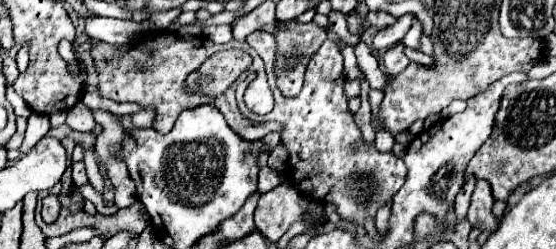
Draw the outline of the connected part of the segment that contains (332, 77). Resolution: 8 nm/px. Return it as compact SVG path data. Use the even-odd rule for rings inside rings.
M255 31L245 39L265 61L265 73L269 87L275 97L275 107L271 113L259 117L253 115L243 103L243 91L251 79L245 79L237 85L237 105L239 111L251 121L279 121L285 125L283 143L289 149L289 175L299 173L297 189L309 193L315 201L335 203L341 219L363 223L367 215L375 215L383 203L389 203L391 197L399 191L401 159L393 153L379 153L375 145L367 147L361 139L353 115L347 109L347 95L343 91L345 73L343 73L343 55L339 53L335 41L327 39L319 51L311 57L304 75L301 93L293 99L287 99L275 87L275 37L271 33ZM361 139L359 151L353 151L353 145ZM393 163L393 165L391 165Z

